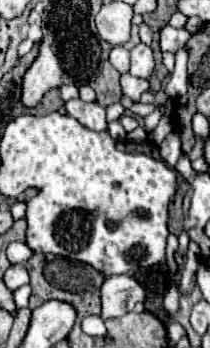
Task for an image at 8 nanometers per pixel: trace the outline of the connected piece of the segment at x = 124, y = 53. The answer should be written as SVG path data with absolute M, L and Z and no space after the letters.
M114 46L110 52L110 62L120 74L126 74L130 70L130 52L124 46Z

